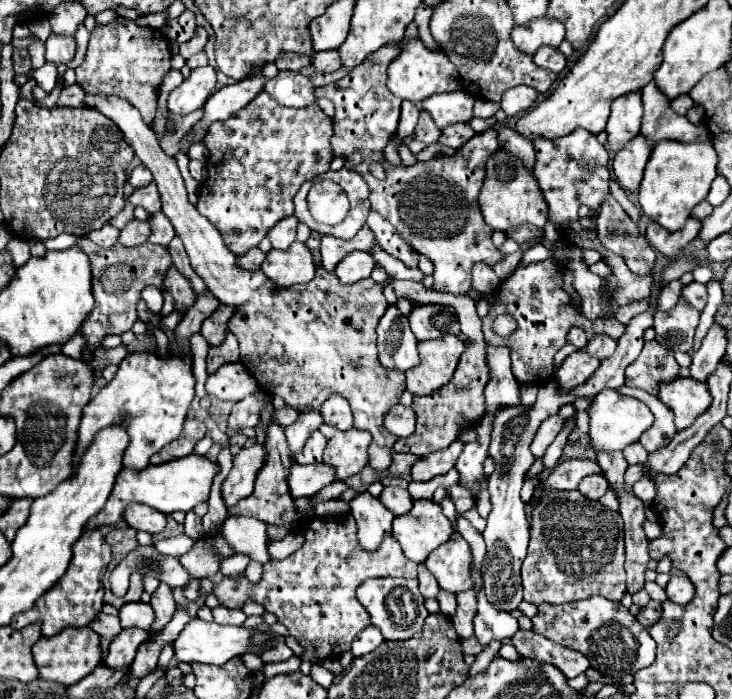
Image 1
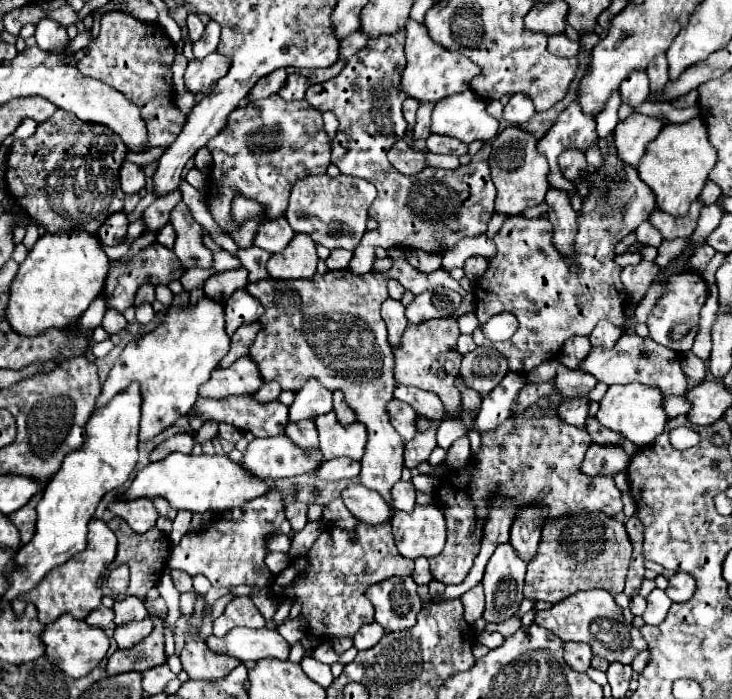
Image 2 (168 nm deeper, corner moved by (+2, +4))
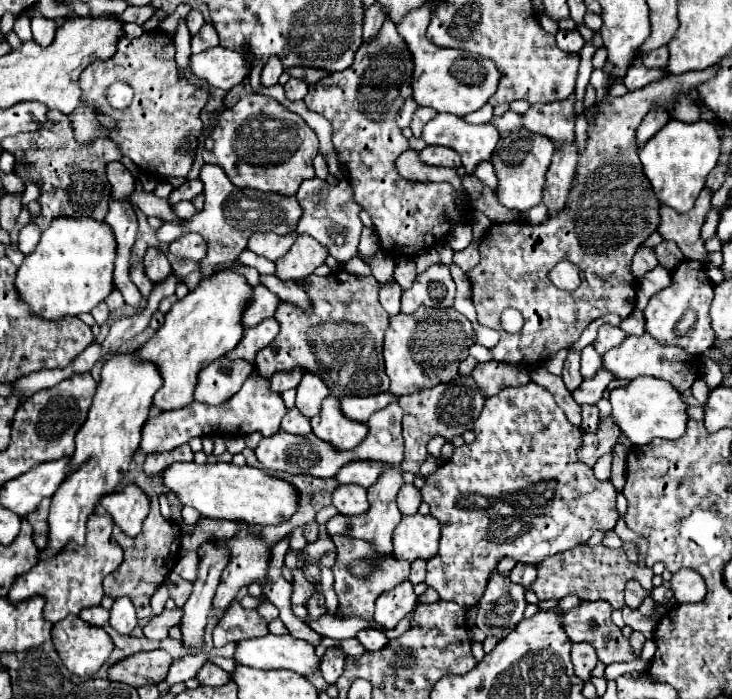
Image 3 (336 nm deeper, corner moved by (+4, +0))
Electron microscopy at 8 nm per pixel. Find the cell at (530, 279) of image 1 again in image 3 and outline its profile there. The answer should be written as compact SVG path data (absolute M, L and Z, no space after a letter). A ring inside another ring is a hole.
M715 67L705 69L703 73L683 73L683 77L667 75L663 81L655 81L643 89L631 91L625 97L607 95L601 103L597 103L595 123L589 125L587 129L587 145L579 155L573 189L569 191L565 209L557 215L549 215L539 225L531 225L529 221L513 221L513 223L495 223L487 229L479 245L481 261L477 267L467 271L467 279L471 281L473 289L471 301L477 309L479 325L491 327L501 335L499 345L491 349L495 361L527 365L535 361L535 357L539 357L541 353L549 355L571 347L579 339L583 329L597 317L603 317L607 313L617 313L621 319L625 319L627 315L631 315L631 311L635 309L635 285L637 285L637 279L631 273L631 259L639 249L639 245L657 229L659 207L661 207L659 199L651 189L651 183L647 181L641 169L635 131L651 107L667 107L675 99L675 93L679 93L679 89L683 89L683 93L689 93L693 87L697 87L699 81L707 81L713 75ZM565 253L567 259L581 269L581 285L575 291L557 289L549 281L549 271L561 259L565 259ZM505 307L517 307L521 311L525 319L521 333L511 335L501 329L499 315Z

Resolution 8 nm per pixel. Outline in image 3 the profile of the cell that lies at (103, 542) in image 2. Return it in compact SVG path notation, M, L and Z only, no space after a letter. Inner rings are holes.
M93 513L87 521L87 533L83 545L71 541L59 553L55 553L55 557L47 561L39 561L29 573L23 573L23 577L15 579L7 597L13 603L19 603L33 595L43 595L47 599L43 613L45 619L51 623L57 623L67 615L79 615L79 611L85 607L99 605L103 599L101 581L109 573L113 573L123 561L123 549L113 539L111 529L113 529L113 521L109 513ZM83 549L87 549L85 555Z

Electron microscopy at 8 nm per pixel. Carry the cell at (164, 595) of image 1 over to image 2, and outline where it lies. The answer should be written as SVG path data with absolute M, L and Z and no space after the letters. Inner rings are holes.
M151 615L155 629L145 641L137 643L133 649L117 649L107 659L107 675L119 675L127 671L147 671L151 667L163 665L165 659L165 643L163 643L163 619L159 615Z

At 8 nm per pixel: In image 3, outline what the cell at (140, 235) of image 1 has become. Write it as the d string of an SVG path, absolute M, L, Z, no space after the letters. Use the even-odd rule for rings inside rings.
M195 179L195 181L187 181L183 183L179 189L173 189L171 191L171 197L169 197L169 203L177 203L181 199L193 199L197 197L199 193L203 193L203 181L201 179Z

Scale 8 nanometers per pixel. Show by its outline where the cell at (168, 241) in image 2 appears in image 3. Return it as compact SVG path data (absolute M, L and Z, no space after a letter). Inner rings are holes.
M187 233L187 237L179 237L171 243L171 253L181 259L193 259L201 261L207 255L207 243L197 233Z

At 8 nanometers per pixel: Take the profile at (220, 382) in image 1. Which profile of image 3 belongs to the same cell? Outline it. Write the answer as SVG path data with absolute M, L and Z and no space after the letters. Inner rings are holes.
M225 355L217 361L209 363L203 371L199 371L197 387L195 387L195 401L219 405L233 397L247 377L253 373L253 365L243 359L227 359Z

